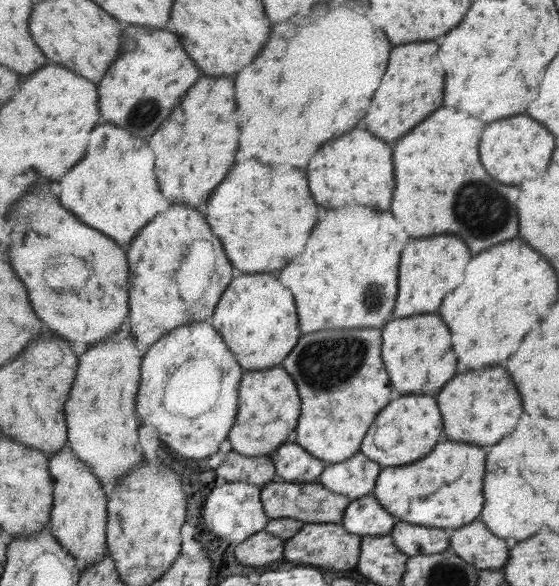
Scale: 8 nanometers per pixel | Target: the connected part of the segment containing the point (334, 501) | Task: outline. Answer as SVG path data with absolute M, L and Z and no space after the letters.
M319 481L316 482L270 482L261 487L261 498L270 519L292 517L306 523L341 523L345 519L351 498L334 493Z

